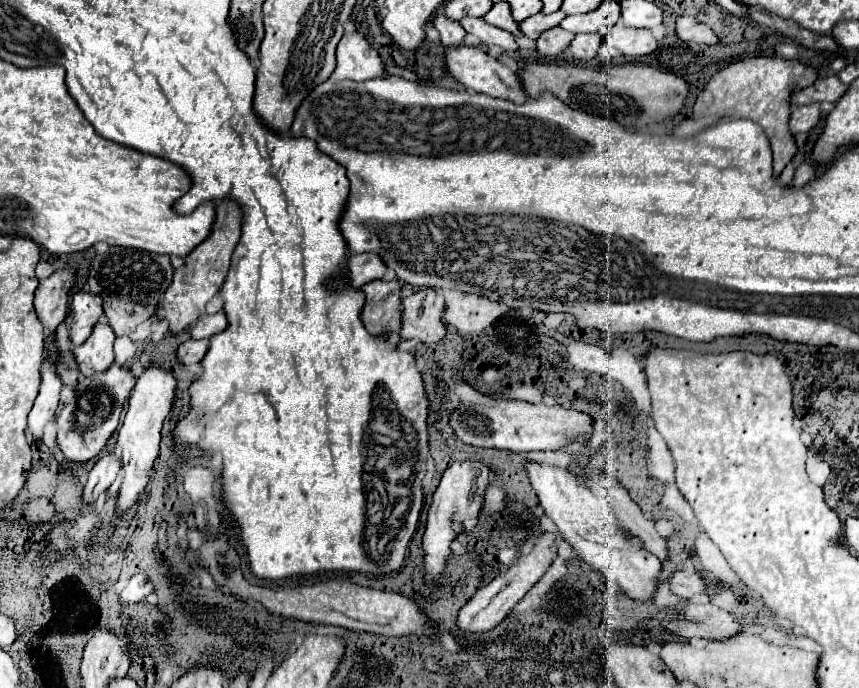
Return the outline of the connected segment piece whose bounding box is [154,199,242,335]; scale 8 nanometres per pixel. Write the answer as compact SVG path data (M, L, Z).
M224 199L216 203L216 217L210 235L194 251L190 251L184 257L184 265L174 271L174 281L166 289L162 305L154 317L156 321L168 321L172 335L182 333L188 325L196 323L206 313L206 303L220 291L230 267L232 251L240 239L240 225L242 225L242 215L238 205L234 205L234 201Z

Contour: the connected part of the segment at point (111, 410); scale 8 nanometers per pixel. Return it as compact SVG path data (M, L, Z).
M116 363L104 371L102 375L94 375L94 379L80 379L78 387L74 389L74 397L58 415L58 447L64 453L64 459L74 465L86 465L94 459L116 431L120 423L122 405L128 399L128 393L136 385L136 379L126 371L120 369Z

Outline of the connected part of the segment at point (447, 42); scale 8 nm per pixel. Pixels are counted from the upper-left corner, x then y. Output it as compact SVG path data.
M438 13L434 17L434 27L440 31L444 47L460 47L464 43L464 37L466 37L464 27L460 23L454 23L454 21L446 19L444 13Z

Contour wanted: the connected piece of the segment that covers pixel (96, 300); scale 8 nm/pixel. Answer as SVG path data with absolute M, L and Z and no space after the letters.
M80 289L72 293L70 307L74 313L74 319L70 323L70 337L74 345L82 345L102 317L102 297Z

